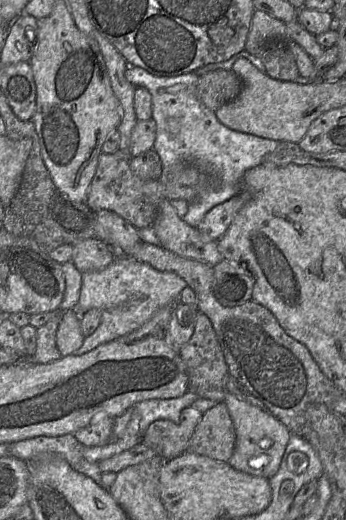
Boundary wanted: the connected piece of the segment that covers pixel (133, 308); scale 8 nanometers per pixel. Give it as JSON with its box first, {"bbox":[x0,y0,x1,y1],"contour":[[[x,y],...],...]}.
{"bbox":[59,255,188,355],"contour":[[[127,255],[115,256],[106,268],[92,272],[80,272],[72,261],[62,263],[65,278],[65,292],[59,306],[60,311],[75,310],[80,316],[90,309],[101,312],[97,329],[84,337],[83,344],[75,352],[83,355],[101,344],[124,336],[146,323],[159,309],[175,303],[180,292],[188,286],[178,274],[159,271],[151,265]]]}

